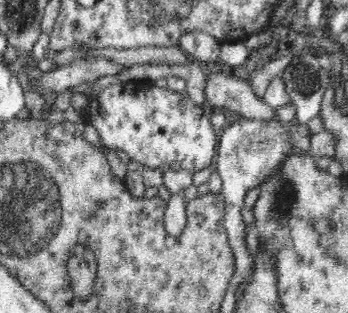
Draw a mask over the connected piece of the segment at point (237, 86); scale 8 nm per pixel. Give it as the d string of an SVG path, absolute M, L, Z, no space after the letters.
M228 70L208 75L205 94L216 110L229 109L250 122L277 121L276 109L255 94L249 81L232 75Z

